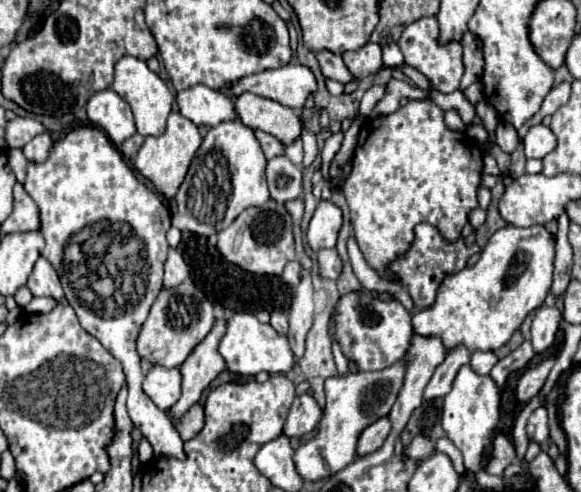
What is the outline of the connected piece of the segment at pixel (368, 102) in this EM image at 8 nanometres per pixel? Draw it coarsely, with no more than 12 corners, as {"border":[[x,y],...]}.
{"border":[[384,86],[366,90],[360,114],[370,116],[376,102],[384,96]]}

